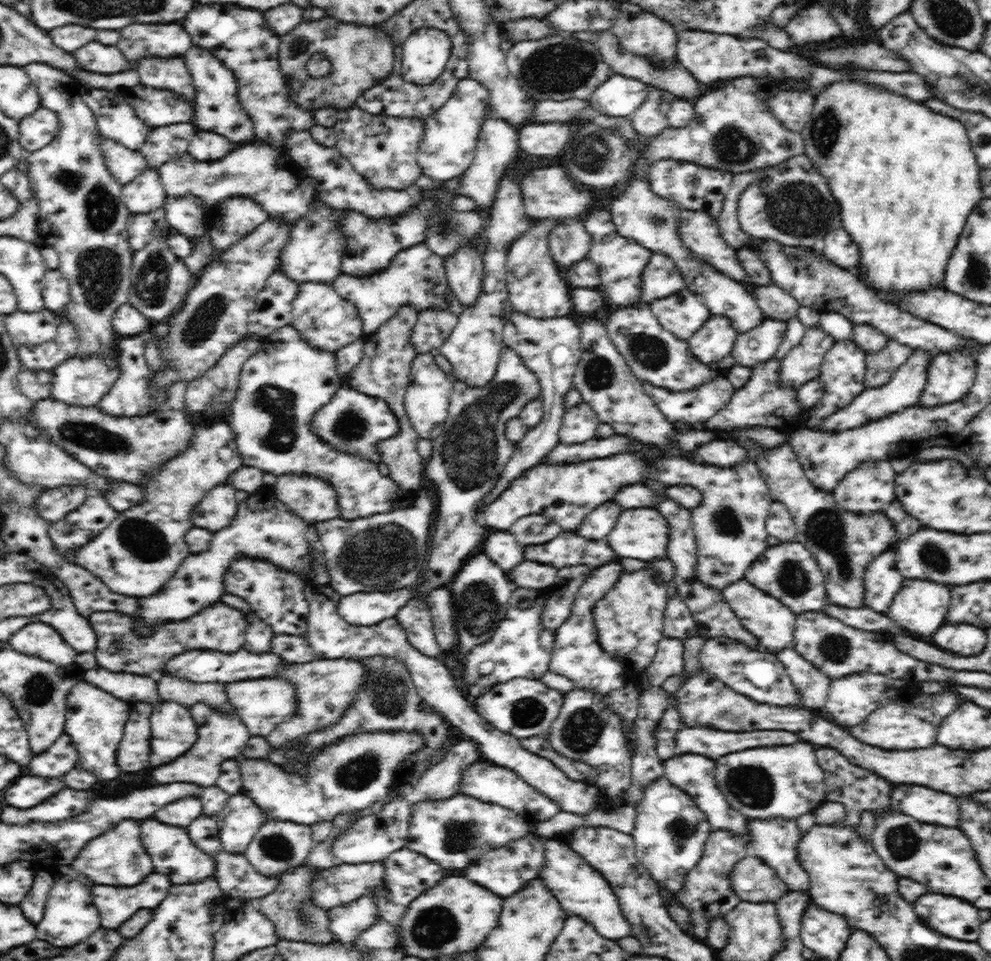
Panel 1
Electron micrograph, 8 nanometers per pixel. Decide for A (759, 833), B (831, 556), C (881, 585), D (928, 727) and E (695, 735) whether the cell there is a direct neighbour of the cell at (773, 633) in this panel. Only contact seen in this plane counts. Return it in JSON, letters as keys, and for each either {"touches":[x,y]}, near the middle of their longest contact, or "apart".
{"A":"apart","B":"apart","C":"apart","D":"apart","E":"apart"}

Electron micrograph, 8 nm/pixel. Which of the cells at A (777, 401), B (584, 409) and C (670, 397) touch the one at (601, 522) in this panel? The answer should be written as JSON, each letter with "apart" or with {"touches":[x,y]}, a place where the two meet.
{"A":"apart","B":"apart","C":"apart"}

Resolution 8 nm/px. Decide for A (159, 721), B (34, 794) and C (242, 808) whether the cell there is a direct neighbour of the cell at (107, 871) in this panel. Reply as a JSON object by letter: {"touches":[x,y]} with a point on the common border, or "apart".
{"A":"apart","B":"apart","C":"apart"}

